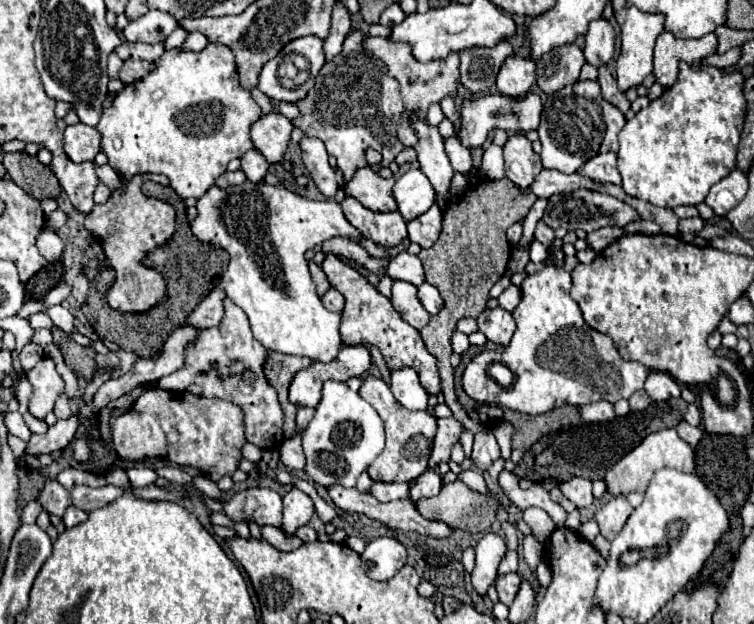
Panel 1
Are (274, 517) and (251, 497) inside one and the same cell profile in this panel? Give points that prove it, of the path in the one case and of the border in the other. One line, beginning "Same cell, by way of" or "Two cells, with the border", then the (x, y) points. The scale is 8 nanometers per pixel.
Same cell, by way of (255, 493)

